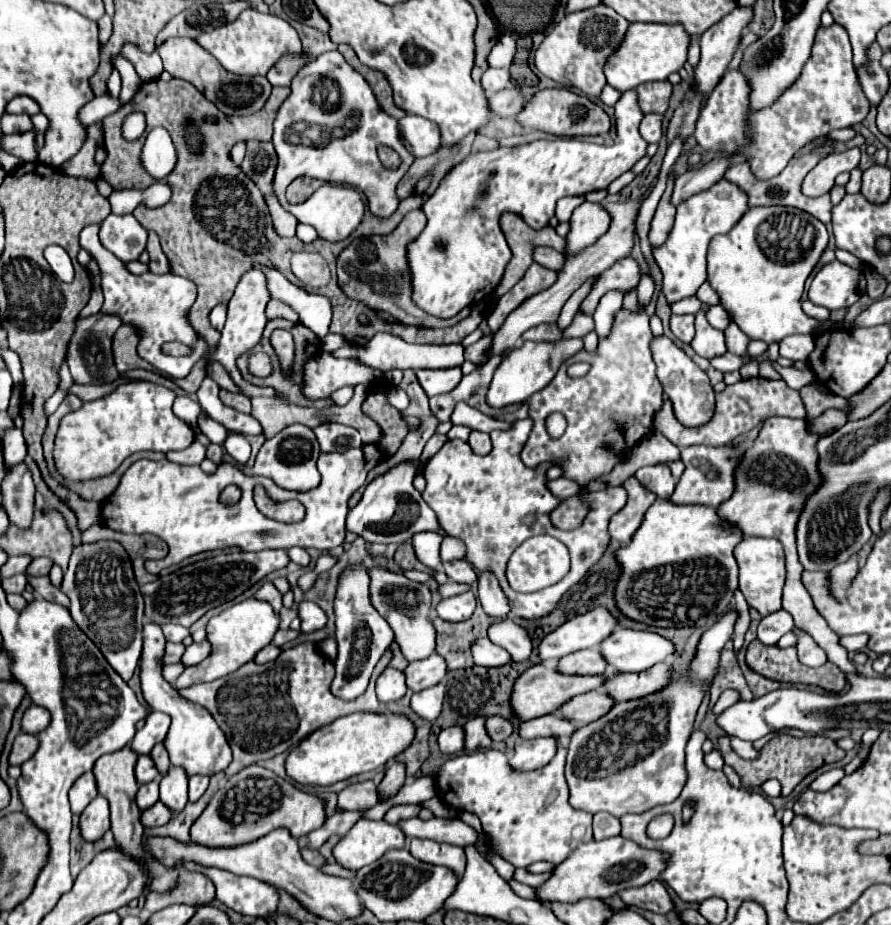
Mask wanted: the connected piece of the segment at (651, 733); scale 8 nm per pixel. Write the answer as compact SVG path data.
M732 607L702 633L696 655L690 661L690 677L674 673L664 689L642 699L614 703L606 715L572 733L566 757L566 781L572 807L588 813L608 811L614 817L622 817L626 813L644 813L680 795L686 783L684 749L694 729L694 717L706 691L714 683L720 653L732 639L736 621L738 611Z

